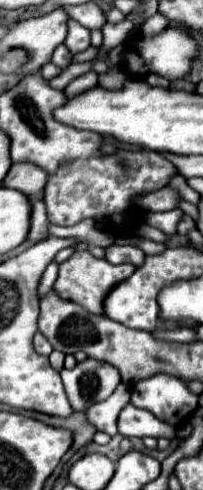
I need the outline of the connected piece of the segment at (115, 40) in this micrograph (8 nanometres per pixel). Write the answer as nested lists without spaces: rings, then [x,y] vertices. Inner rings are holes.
[[[125,19],[118,24],[107,22],[101,29],[103,34],[102,49],[110,52],[114,47],[122,45],[132,30],[134,29],[132,22]]]

